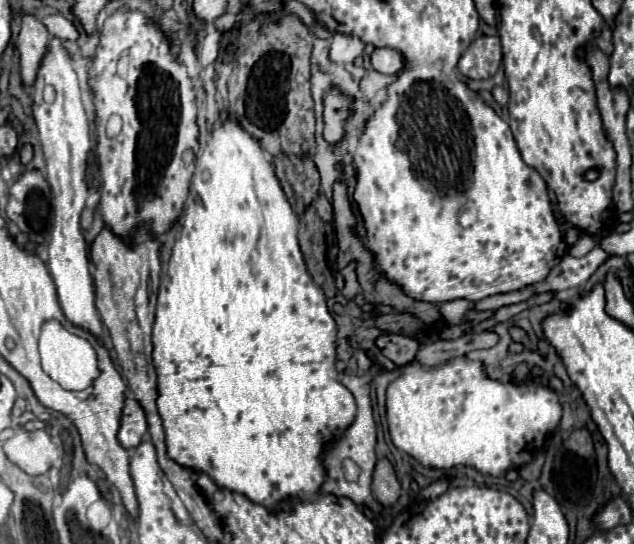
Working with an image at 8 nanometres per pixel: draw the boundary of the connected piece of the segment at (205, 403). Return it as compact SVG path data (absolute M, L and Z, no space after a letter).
M217 114L215 118L215 126L211 130L211 138L207 138L207 146L205 150L199 154L197 158L197 166L195 166L195 174L193 174L193 182L191 182L191 192L189 192L189 200L185 204L185 220L183 220L183 228L181 228L181 236L177 238L175 246L173 246L173 254L171 254L171 260L169 260L169 266L167 266L167 272L163 276L163 286L159 284L159 300L157 300L157 312L155 312L155 324L153 324L153 364L155 364L155 370L157 370L157 392L159 392L159 398L157 398L157 410L159 410L159 416L163 420L163 428L165 428L165 444L167 444L167 456L171 460L175 460L179 466L185 466L185 468L191 468L195 472L203 472L207 474L219 488L227 488L231 492L237 492L237 494L243 494L245 498L249 498L253 504L261 504L261 506L273 506L285 498L311 498L311 496L317 496L321 486L325 484L327 480L327 472L325 472L325 466L321 462L323 458L323 448L325 444L331 440L331 438L337 438L341 436L349 426L351 422L355 420L355 414L357 414L357 406L355 406L355 398L353 394L339 382L339 374L335 370L335 348L337 348L337 324L327 308L327 300L321 292L321 288L313 282L309 270L307 270L307 264L305 264L305 258L301 254L301 248L299 248L299 242L297 242L297 224L295 224L295 212L287 200L287 194L283 192L277 176L275 176L275 168L273 168L273 162L271 158L265 154L265 150L261 148L261 144L249 134L243 130L241 122L237 116L233 114Z

